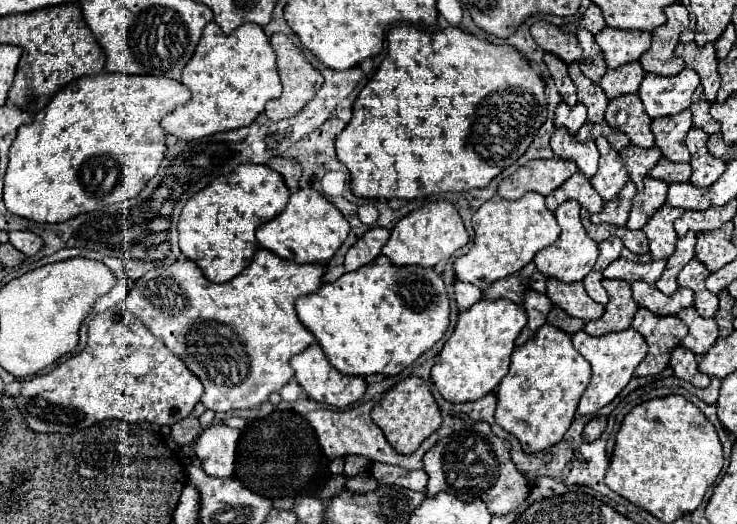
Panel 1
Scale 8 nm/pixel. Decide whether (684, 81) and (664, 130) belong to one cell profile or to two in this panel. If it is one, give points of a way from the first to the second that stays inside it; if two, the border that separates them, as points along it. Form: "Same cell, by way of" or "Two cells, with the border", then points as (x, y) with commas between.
Two cells, with the border (652, 119), (663, 116), (674, 116), (679, 112), (684, 112), (685, 110), (690, 109)

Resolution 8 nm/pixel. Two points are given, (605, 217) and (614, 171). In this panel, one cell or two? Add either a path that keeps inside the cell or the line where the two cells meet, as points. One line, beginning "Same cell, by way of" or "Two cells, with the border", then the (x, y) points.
Two cells, with the border (604, 203), (611, 202), (613, 198), (616, 198), (617, 194), (621, 192), (621, 190), (624, 188), (624, 185), (629, 180)

